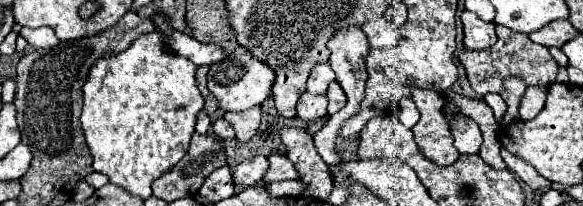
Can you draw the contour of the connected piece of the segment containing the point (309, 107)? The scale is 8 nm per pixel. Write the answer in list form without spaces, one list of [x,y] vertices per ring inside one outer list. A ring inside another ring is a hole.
[[[303,92],[297,102],[297,118],[305,122],[317,122],[325,116],[327,116],[327,96],[311,96]]]

